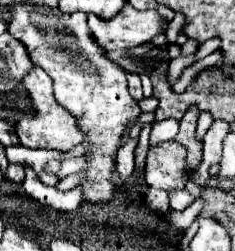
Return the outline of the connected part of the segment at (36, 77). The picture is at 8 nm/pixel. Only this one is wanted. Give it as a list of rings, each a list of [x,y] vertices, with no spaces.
[[[34,64],[34,68],[22,78],[22,84],[30,94],[34,112],[24,112],[22,118],[16,122],[16,134],[20,138],[20,144],[26,148],[46,148],[46,150],[62,150],[62,152],[68,152],[74,146],[78,146],[86,134],[78,126],[78,118],[56,102],[52,92],[52,78],[40,66]]]

